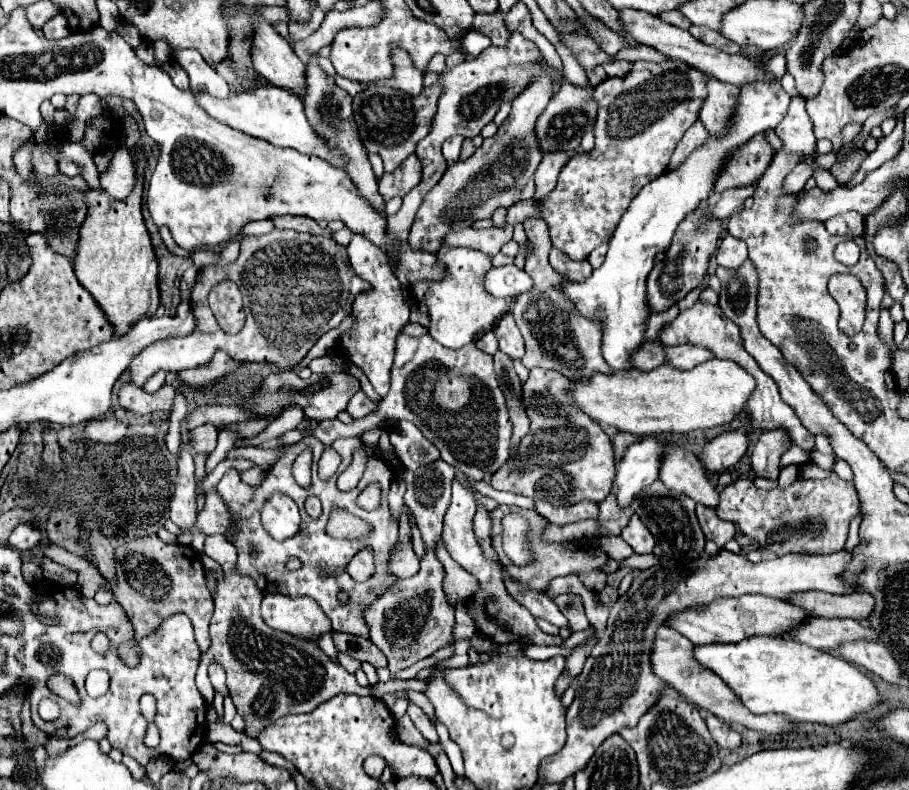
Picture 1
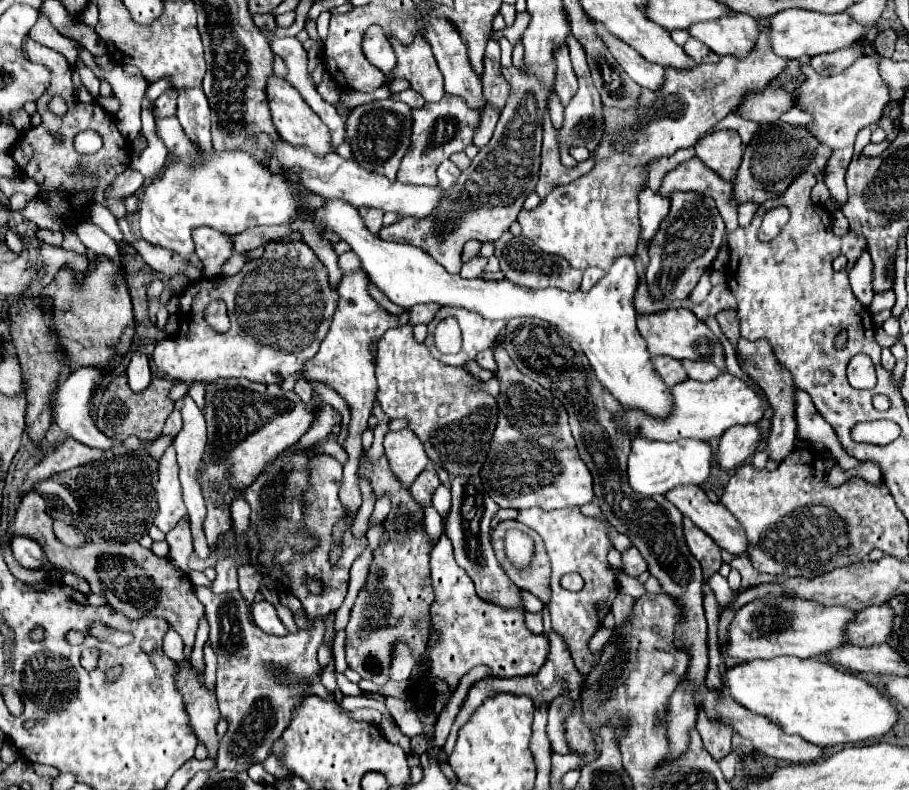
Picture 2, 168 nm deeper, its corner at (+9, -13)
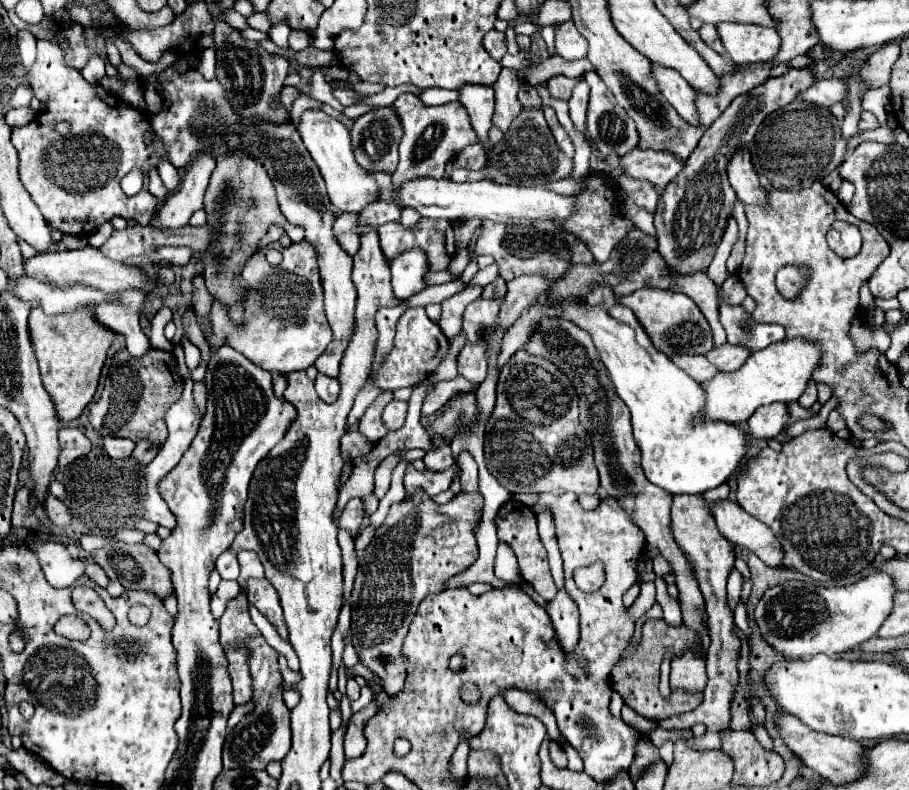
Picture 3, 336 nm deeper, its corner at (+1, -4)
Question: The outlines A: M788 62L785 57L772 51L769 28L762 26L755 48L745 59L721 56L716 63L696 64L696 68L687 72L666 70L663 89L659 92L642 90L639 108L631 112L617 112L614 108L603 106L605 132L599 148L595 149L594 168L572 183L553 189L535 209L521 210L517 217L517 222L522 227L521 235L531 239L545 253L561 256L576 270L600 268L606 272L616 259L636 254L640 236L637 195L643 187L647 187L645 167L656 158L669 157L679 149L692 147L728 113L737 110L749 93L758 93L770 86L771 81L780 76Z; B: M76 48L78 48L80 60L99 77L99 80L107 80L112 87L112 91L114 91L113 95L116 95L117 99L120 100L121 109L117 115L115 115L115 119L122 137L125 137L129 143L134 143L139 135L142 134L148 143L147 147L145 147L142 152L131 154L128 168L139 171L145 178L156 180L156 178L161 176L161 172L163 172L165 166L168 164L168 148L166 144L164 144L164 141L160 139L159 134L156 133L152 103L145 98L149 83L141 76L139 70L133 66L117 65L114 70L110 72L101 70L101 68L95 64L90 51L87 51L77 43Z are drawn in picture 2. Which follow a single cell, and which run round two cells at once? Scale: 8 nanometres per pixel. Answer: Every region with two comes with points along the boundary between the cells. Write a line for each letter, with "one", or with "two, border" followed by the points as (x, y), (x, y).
A: one
B: two, border (144, 97), (140, 104), (141, 133)

